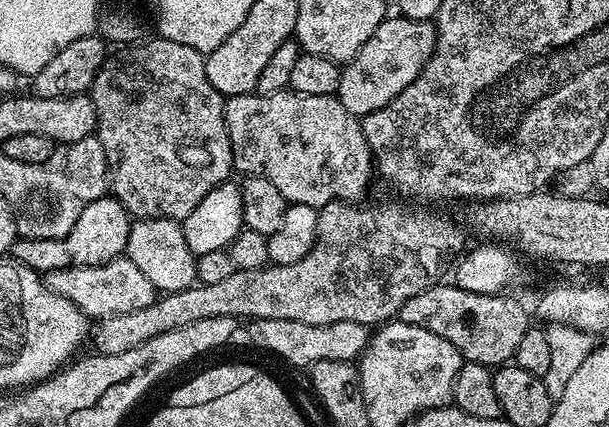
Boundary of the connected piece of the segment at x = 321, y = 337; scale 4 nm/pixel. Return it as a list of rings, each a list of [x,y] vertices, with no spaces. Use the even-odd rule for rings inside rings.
[[[259,319],[250,320],[249,341],[282,357],[289,365],[302,365],[308,367],[323,359],[335,359],[336,361],[356,362],[365,352],[365,346],[369,344],[370,330],[359,323],[327,323],[326,325],[312,325],[311,323],[295,323],[295,319]]]

